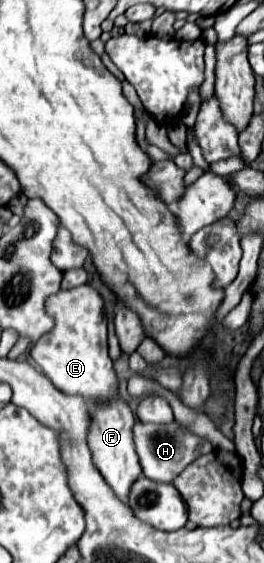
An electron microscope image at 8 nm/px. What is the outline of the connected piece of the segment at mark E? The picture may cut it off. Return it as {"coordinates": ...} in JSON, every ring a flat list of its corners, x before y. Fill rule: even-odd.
{"coordinates":[[88,284,58,290,46,300,46,314,54,318,54,328,30,346,30,358,56,384,56,388,66,394,80,394,90,402,114,396,118,378,114,364,108,358,108,330,106,322,102,322,104,302,100,294]]}

